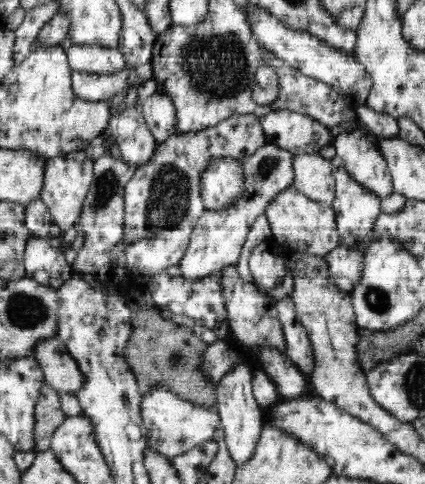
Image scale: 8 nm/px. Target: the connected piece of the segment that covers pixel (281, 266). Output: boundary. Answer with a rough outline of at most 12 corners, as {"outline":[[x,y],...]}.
{"outline":[[268,241],[251,250],[254,283],[270,291],[284,281],[283,257],[268,249]]}

